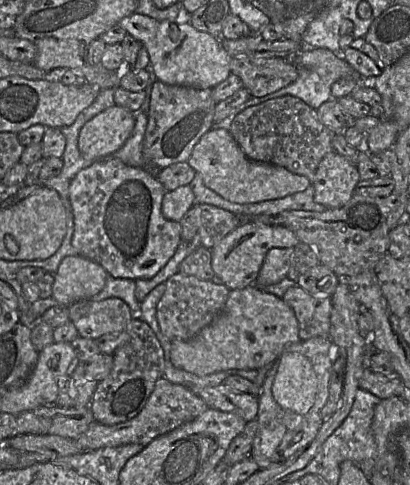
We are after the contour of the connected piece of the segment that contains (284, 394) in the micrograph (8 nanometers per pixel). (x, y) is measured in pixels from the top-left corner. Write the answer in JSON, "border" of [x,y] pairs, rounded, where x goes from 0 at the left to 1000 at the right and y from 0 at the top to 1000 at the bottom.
{"border":[[[690,726],[676,742],[663,810],[693,845],[746,854],[773,810],[773,777],[756,742],[729,728]]]}

